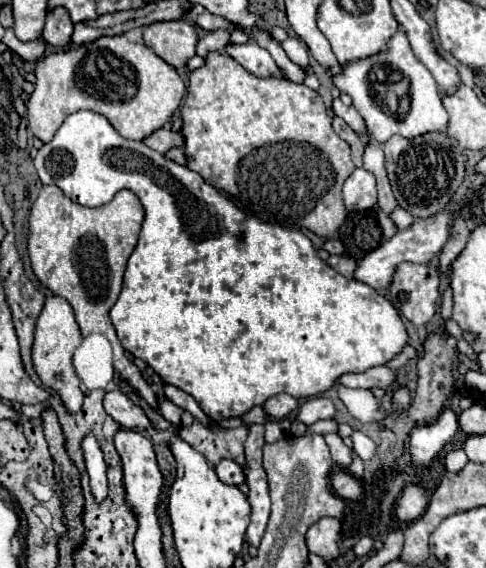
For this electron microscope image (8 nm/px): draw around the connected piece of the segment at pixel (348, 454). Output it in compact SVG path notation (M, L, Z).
M335 433L333 435L325 435L325 439L327 439L327 445L331 449L335 465L341 467L341 469L349 469L349 465L353 463L353 457L355 457L353 447L347 447L343 443L343 439L339 435L335 435Z

